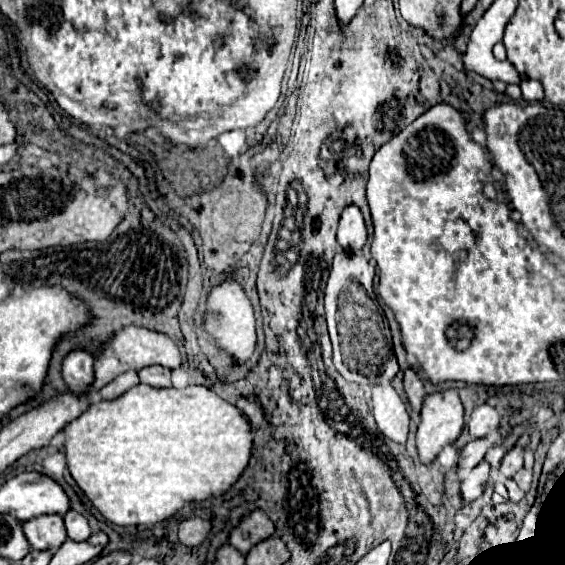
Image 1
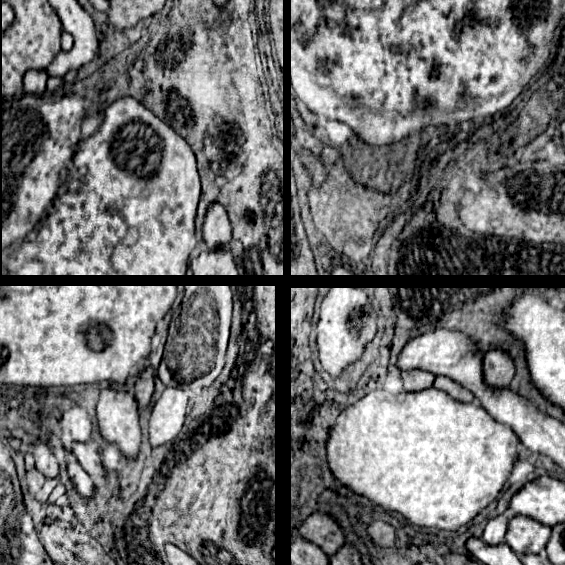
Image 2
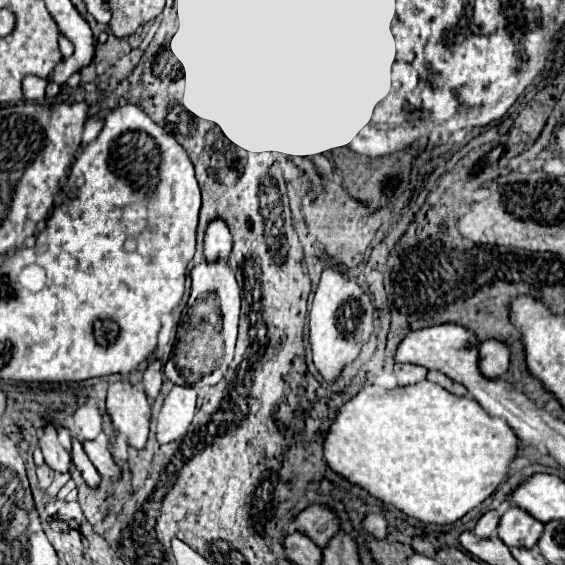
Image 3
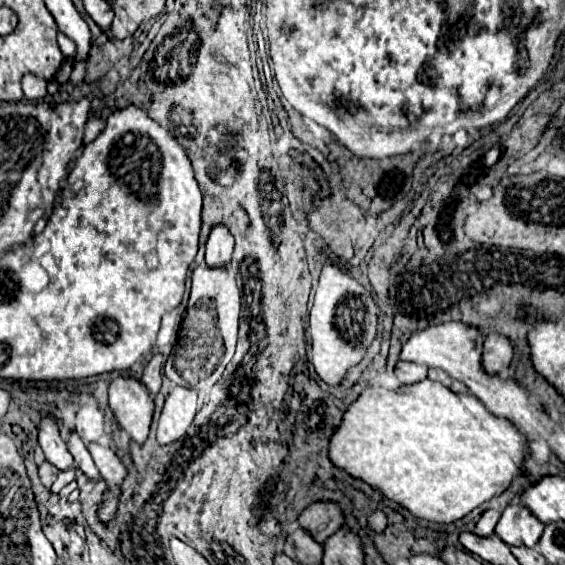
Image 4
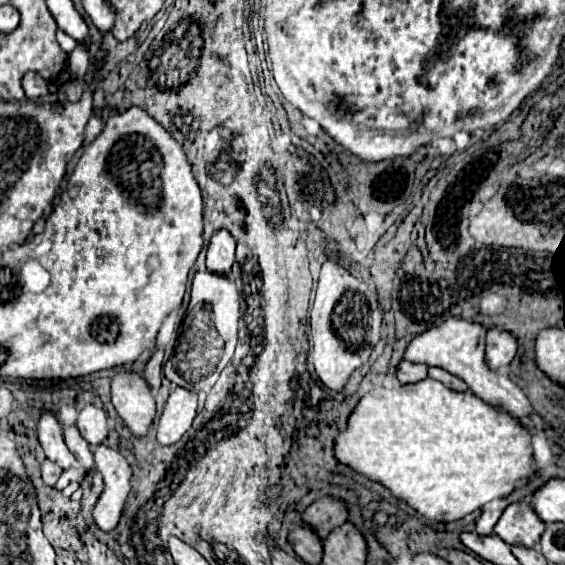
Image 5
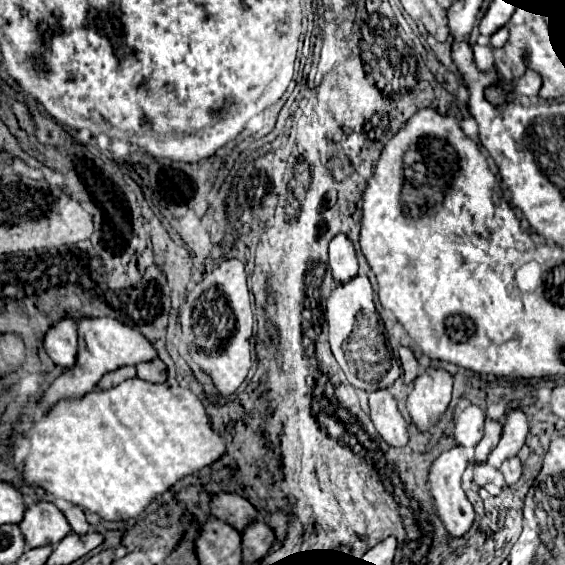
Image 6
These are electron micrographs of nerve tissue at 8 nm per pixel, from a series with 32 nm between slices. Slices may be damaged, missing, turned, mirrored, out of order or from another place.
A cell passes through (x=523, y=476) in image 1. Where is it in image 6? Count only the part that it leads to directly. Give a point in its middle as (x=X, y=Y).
(x=510, y=469)

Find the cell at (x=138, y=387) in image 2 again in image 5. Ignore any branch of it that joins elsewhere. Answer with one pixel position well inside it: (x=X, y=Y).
(x=154, y=371)

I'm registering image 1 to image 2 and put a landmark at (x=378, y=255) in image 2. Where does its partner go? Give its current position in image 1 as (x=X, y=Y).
(x=194, y=263)

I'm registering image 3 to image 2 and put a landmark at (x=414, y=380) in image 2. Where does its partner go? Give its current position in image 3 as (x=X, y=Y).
(x=406, y=375)

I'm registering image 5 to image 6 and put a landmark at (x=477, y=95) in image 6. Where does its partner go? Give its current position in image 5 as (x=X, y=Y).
(x=87, y=95)

